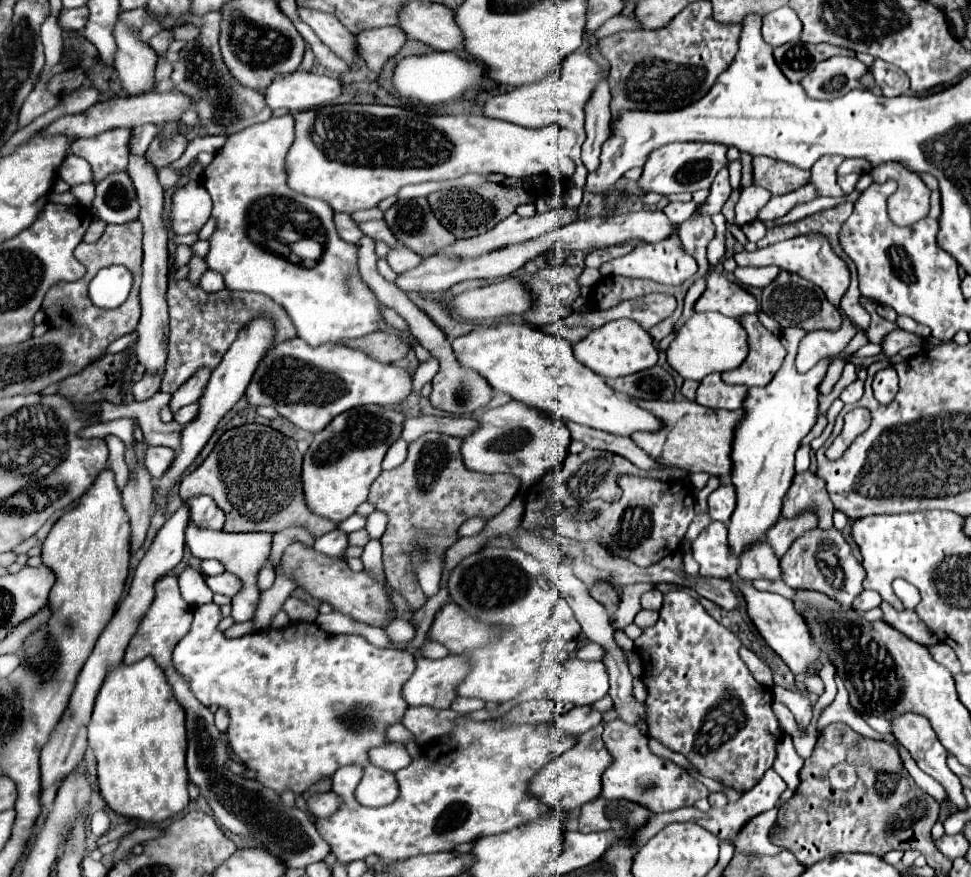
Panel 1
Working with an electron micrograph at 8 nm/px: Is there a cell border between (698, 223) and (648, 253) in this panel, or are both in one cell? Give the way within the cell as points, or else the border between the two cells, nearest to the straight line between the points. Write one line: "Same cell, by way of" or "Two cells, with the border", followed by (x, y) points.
Two cells, with the border (678, 234), (681, 241), (682, 249), (689, 255), (693, 256), (693, 258), (695, 258), (699, 266), (697, 273), (693, 277)

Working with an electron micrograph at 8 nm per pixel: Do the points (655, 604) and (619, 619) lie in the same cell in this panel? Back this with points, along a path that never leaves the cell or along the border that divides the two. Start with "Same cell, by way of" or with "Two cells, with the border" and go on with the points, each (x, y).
Two cells, with the border (642, 609), (640, 597), (645, 592), (651, 591), (653, 588), (656, 588), (657, 586)

